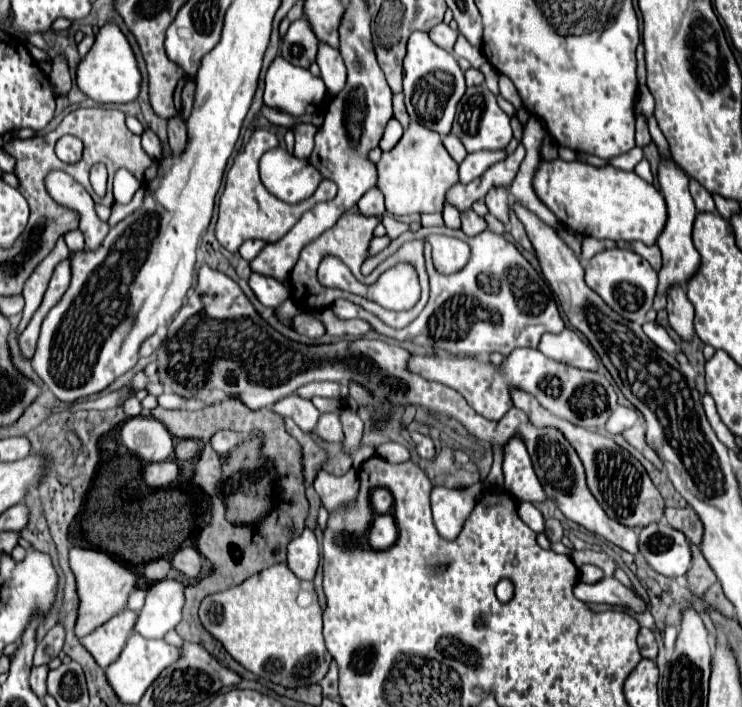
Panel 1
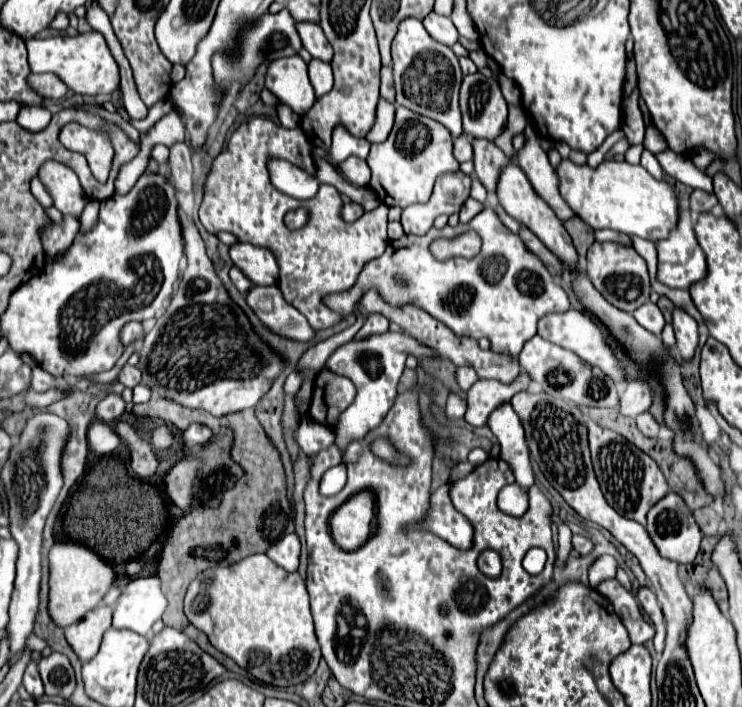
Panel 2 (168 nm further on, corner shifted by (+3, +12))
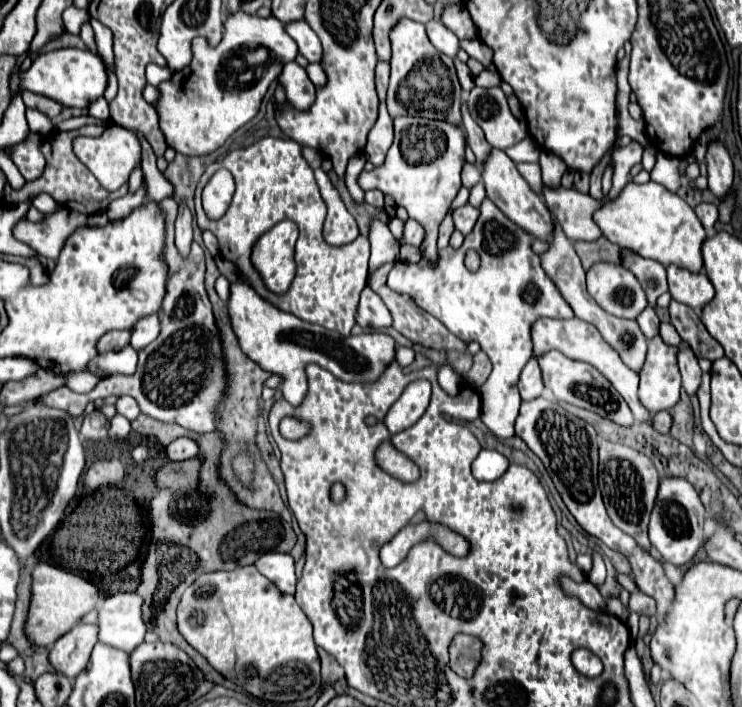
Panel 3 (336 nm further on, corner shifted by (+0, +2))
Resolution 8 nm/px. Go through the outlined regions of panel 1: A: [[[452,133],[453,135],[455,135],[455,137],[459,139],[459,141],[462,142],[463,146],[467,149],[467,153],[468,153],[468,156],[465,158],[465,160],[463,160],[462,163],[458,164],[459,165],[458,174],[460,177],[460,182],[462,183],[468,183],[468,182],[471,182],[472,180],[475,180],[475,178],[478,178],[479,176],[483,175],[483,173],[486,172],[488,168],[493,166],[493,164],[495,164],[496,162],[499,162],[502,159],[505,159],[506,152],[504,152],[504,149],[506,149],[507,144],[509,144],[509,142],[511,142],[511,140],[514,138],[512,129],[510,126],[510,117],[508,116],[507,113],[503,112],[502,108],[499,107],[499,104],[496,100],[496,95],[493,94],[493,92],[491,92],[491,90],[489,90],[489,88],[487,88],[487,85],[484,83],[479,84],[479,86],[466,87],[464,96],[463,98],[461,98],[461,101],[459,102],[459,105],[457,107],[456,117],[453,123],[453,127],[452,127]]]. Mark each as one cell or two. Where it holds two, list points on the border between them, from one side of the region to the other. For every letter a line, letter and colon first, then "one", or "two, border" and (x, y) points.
A: two, border (503, 150), (480, 150), (468, 153)

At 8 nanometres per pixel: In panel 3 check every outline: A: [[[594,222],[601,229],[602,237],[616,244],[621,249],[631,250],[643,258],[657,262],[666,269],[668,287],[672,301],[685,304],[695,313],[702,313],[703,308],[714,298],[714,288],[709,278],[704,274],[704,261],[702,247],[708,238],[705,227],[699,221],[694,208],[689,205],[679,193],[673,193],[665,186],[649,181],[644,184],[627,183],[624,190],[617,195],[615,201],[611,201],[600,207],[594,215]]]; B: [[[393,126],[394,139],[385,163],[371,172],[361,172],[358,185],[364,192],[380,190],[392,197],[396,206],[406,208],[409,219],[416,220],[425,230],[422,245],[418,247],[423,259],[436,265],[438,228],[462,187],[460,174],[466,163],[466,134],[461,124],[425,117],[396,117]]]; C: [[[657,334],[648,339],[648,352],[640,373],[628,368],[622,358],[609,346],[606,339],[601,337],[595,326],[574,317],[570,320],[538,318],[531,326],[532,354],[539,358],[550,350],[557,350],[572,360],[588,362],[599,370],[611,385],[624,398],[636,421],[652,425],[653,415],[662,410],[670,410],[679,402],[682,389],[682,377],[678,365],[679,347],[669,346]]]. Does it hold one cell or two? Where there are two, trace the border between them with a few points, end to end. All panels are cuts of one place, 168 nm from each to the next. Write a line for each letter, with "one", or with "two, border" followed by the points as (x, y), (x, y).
A: two, border (666, 269), (670, 264), (673, 264), (690, 271), (702, 272)
B: one
C: two, border (639, 374), (637, 395), (639, 400), (654, 412)

